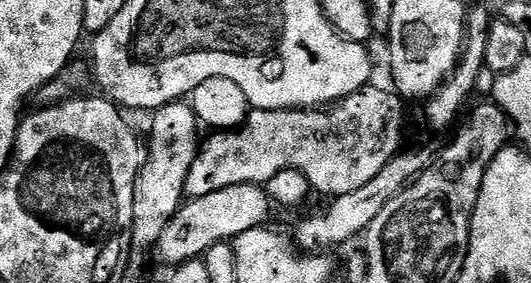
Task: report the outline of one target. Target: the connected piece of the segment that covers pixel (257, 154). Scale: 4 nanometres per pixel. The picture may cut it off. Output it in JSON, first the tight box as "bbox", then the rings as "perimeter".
{"bbox":[184,87,404,200],"perimeter":[[[365,87],[350,94],[329,107],[327,110],[305,110],[287,108],[286,110],[249,111],[243,124],[235,130],[216,130],[212,137],[203,141],[197,151],[194,162],[190,166],[190,174],[184,186],[185,197],[197,200],[216,190],[226,190],[228,186],[239,184],[267,185],[274,174],[282,170],[296,168],[306,178],[309,189],[313,193],[321,192],[327,198],[345,196],[354,190],[362,190],[386,162],[390,162],[401,151],[400,143],[404,140],[404,104],[395,91],[387,92],[384,88]]]}

